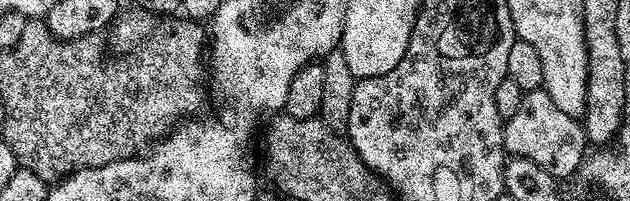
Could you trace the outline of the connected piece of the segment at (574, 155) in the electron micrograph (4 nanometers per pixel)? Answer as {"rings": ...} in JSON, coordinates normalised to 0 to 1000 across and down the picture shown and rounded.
{"rings":[[[862,438],[833,458],[829,527],[822,527],[816,587],[798,602],[798,622],[800,746],[808,781],[841,786],[841,806],[854,806],[867,866],[884,886],[908,876],[913,856],[916,871],[922,851],[937,736],[925,612],[916,582],[895,562]]]}

